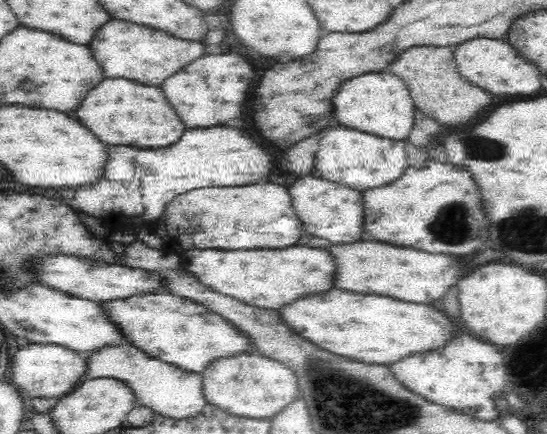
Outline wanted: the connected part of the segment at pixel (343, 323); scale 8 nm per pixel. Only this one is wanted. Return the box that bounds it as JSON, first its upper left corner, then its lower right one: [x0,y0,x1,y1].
[278,289,461,366]

